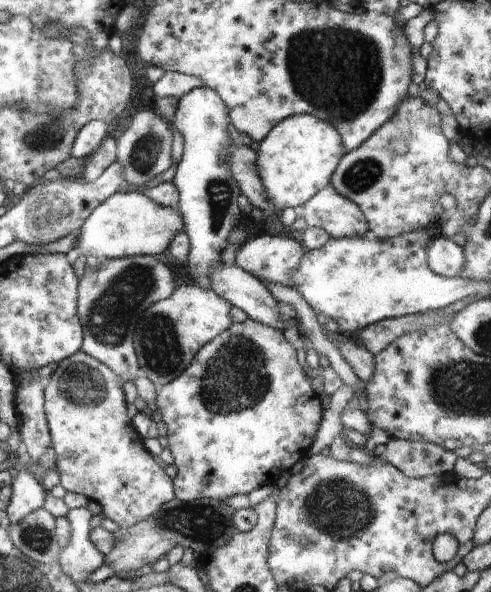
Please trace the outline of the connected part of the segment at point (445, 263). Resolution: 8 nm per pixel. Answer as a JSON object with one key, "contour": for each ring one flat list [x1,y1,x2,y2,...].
{"contour":[[441,234,434,237,426,247,427,263,432,272,443,277,462,277,465,267,463,247,455,243,452,238]]}

